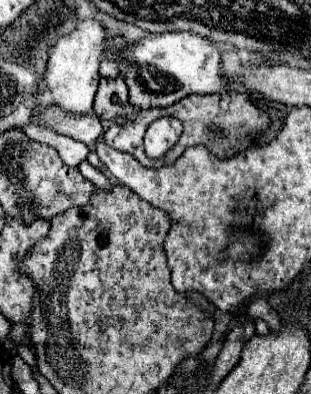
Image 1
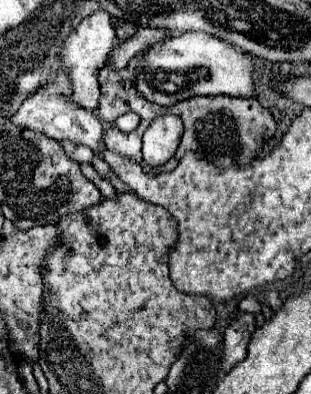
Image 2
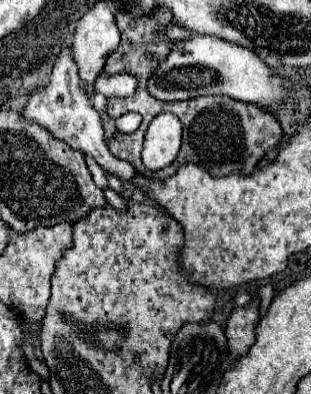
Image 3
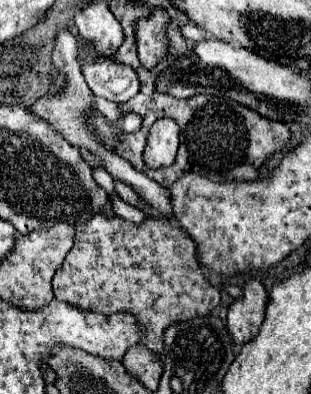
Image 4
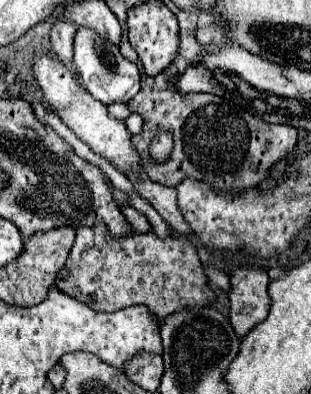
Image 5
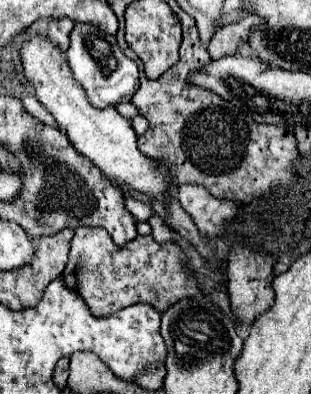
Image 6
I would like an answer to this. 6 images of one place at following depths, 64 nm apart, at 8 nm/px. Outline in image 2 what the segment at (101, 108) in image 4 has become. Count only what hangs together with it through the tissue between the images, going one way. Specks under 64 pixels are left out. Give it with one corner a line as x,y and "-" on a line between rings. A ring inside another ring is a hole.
98,10
96,14
84,18
78,24
78,30
74,30
60,48
60,68
68,68
68,76
72,76
72,100
80,104
82,108
96,110
100,88
98,88
98,72
108,60
108,52
114,46
116,30
110,26
110,16
104,10

